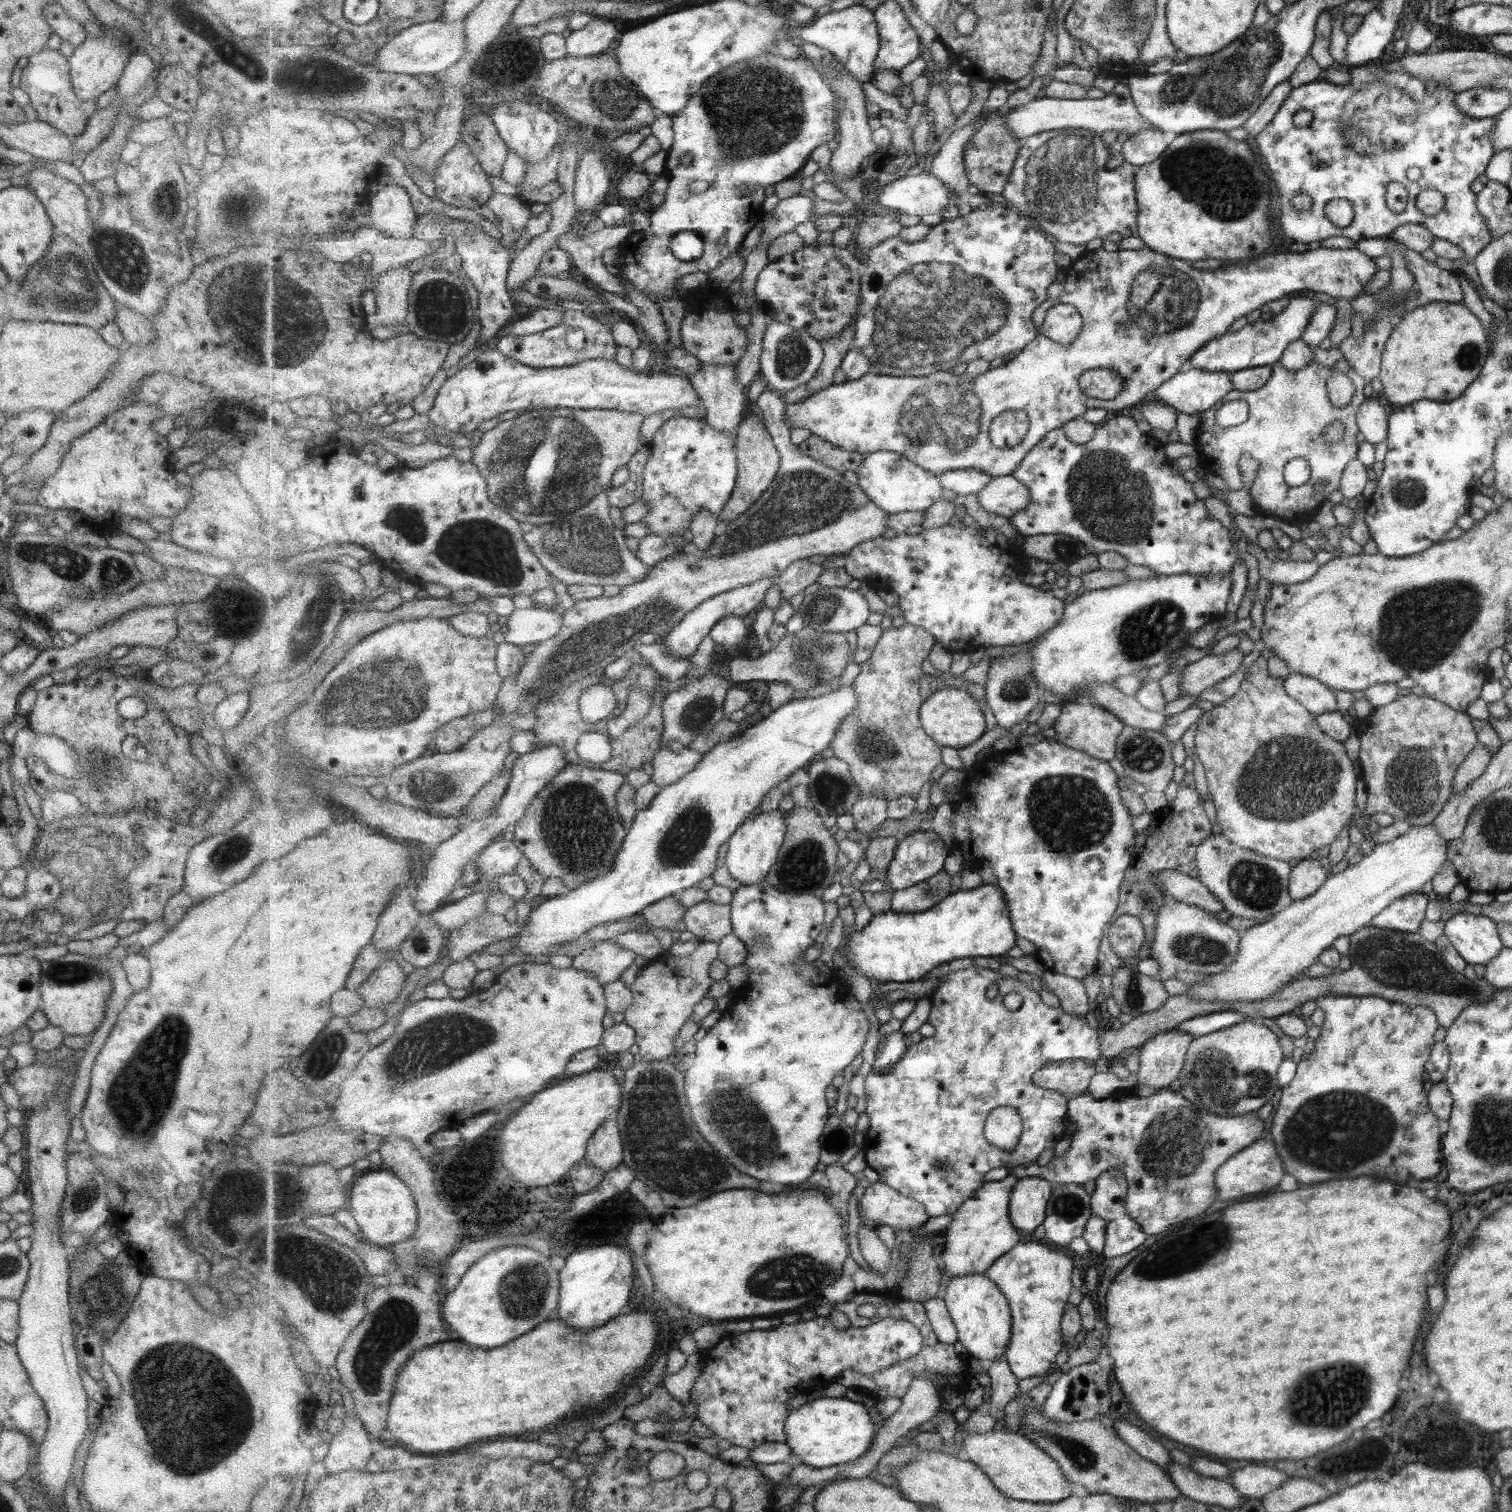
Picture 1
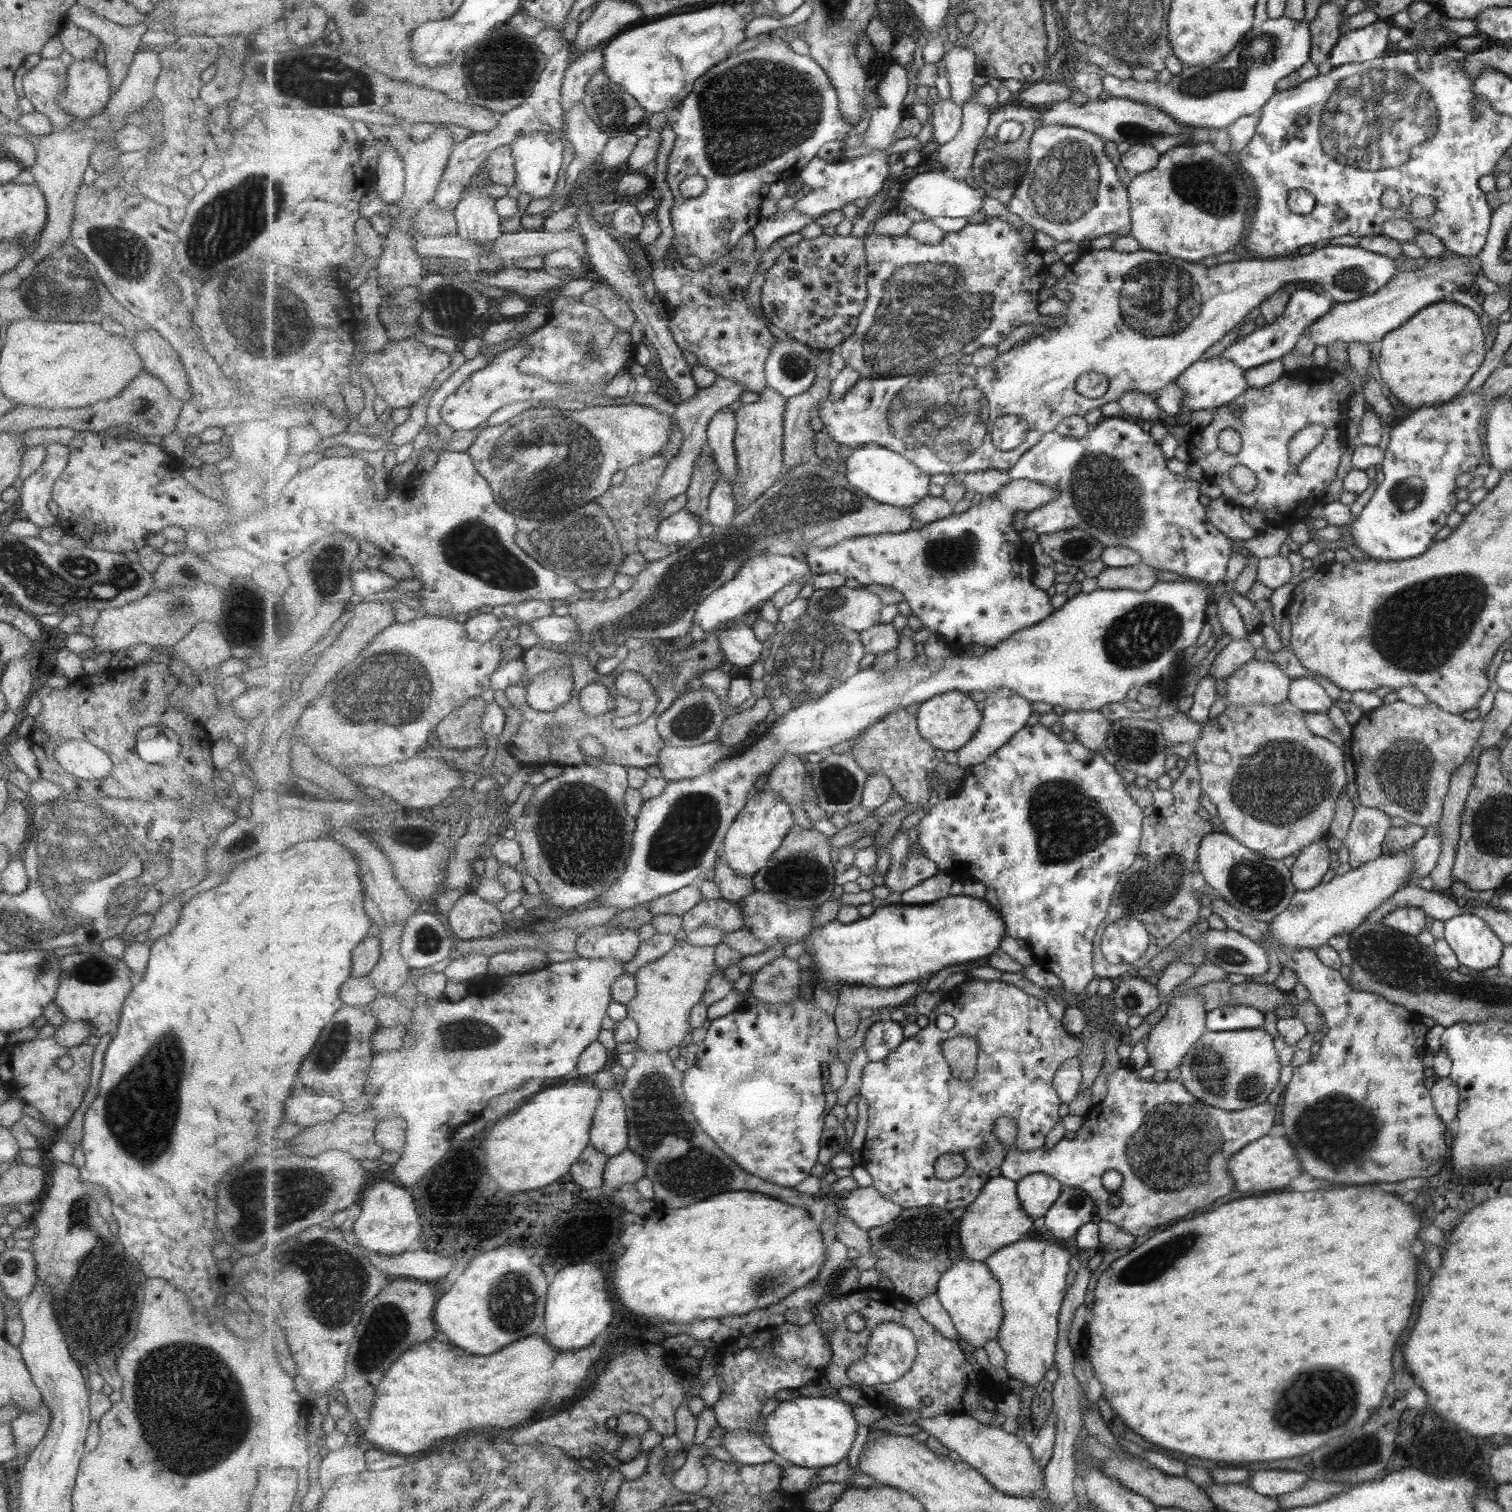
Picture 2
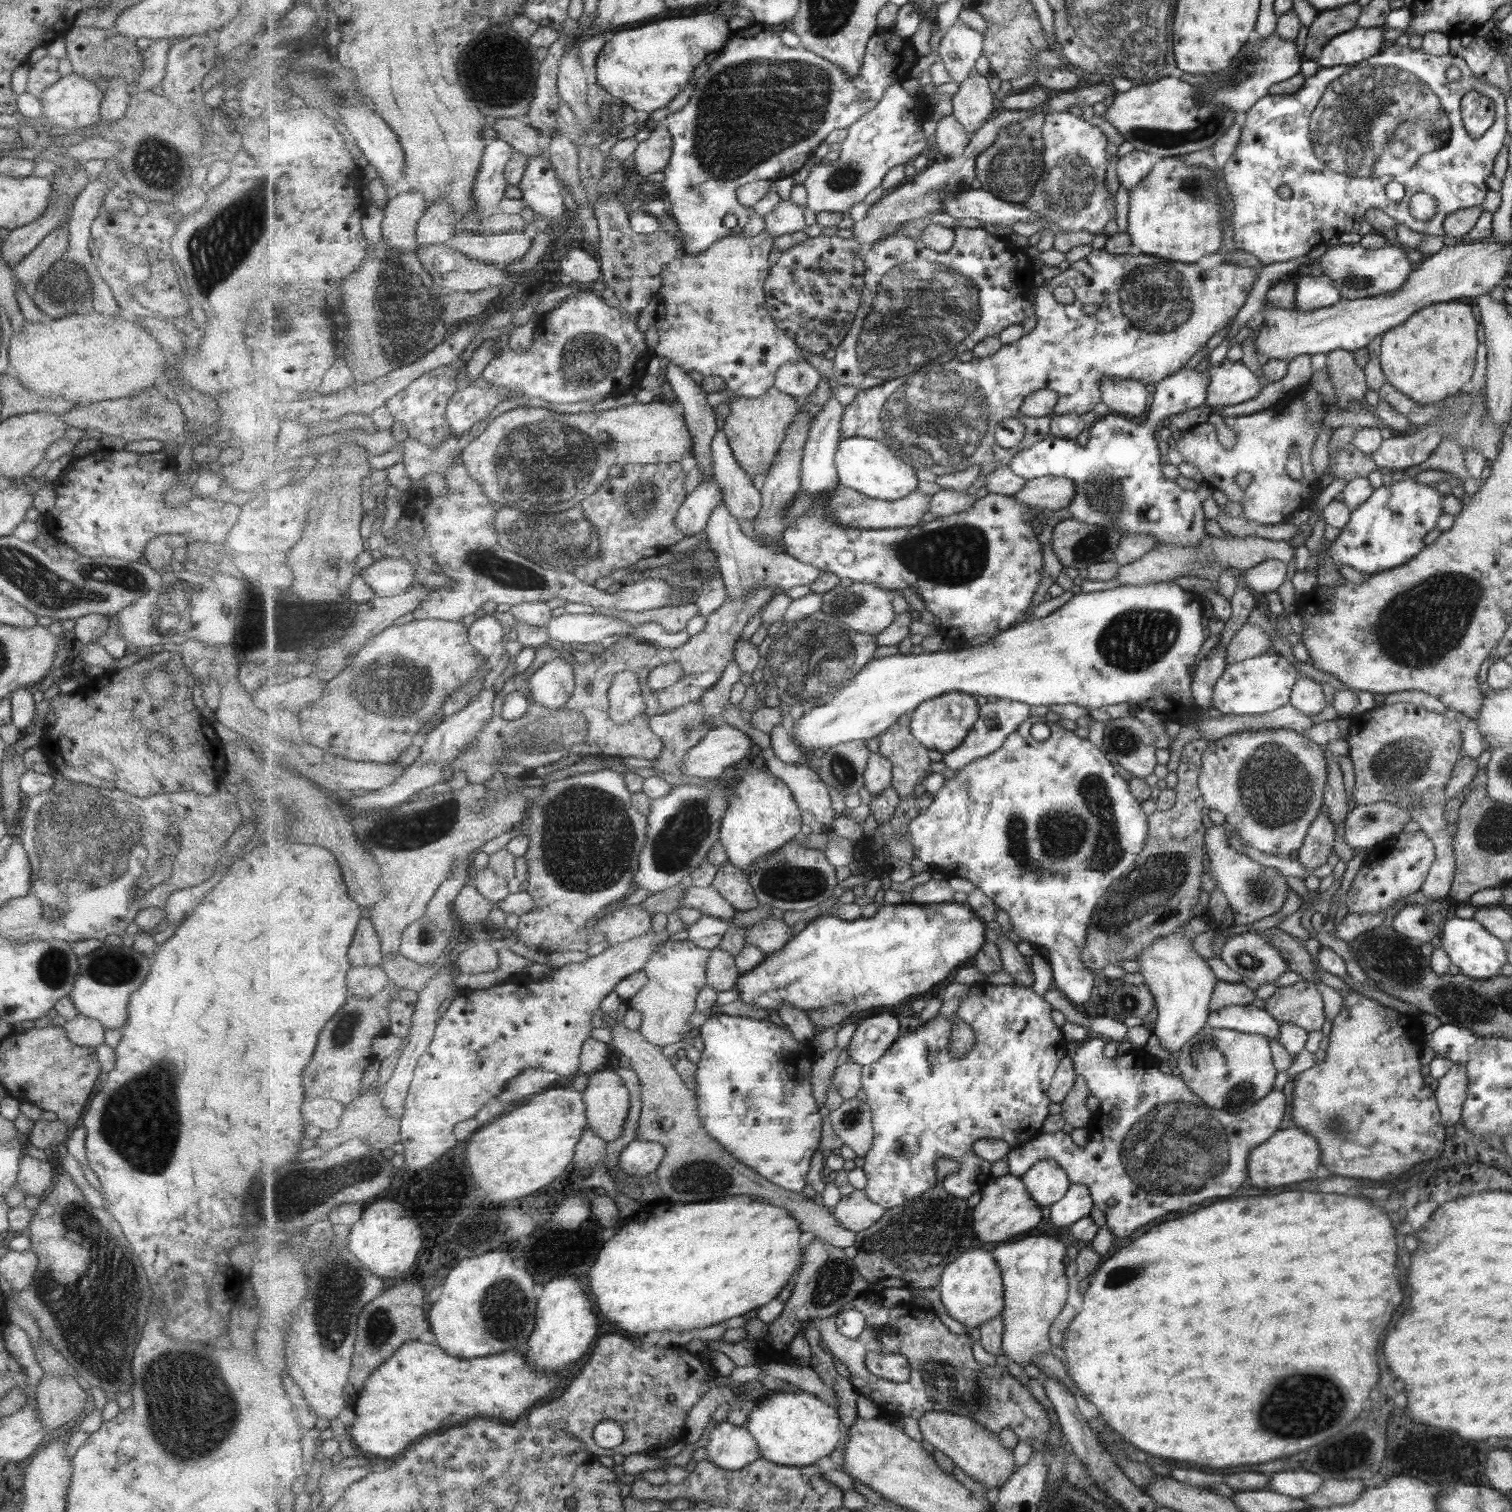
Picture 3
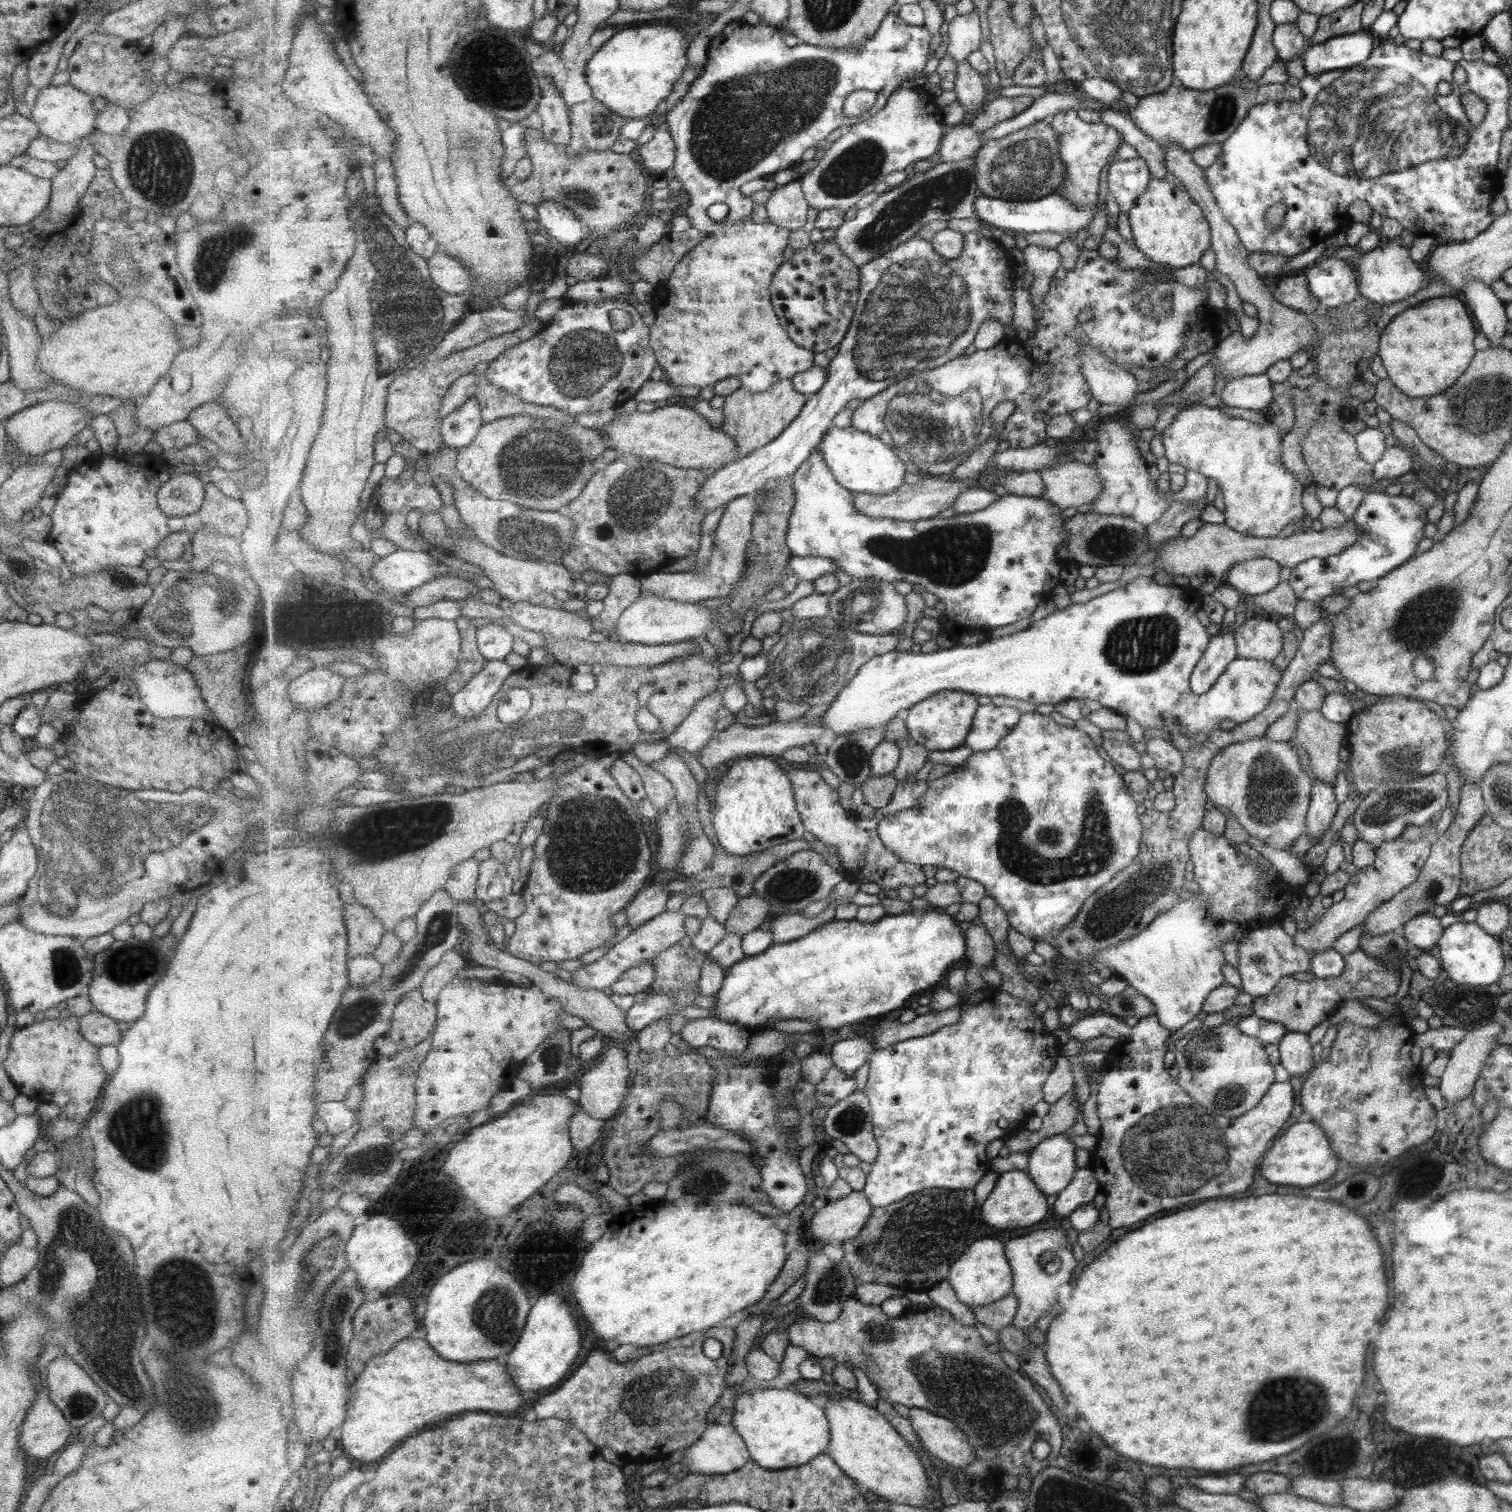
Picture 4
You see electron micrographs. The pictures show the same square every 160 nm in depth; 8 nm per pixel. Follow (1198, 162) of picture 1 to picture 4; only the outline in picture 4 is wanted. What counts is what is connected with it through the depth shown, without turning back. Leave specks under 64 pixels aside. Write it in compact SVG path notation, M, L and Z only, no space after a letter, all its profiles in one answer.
M1150 177L1145 190L1135 200L1129 210L1128 222L1132 233L1132 243L1151 261L1159 267L1167 269L1183 268L1199 262L1201 254L1211 247L1211 230L1203 212L1183 186L1173 187L1166 179Z

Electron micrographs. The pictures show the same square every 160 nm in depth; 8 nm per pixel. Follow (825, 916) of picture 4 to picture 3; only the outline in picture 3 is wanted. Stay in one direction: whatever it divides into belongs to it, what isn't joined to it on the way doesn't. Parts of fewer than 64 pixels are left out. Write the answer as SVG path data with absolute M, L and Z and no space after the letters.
M773 916L765 917L746 930L748 944L758 946L766 956L783 950L792 938L791 927Z

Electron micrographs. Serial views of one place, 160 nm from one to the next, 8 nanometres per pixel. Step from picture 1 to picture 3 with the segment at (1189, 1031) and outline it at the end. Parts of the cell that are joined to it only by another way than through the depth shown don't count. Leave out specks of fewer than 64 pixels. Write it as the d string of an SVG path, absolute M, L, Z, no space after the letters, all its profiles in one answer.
M1251 1004L1231 1005L1208 1014L1207 1026L1211 1029L1233 1030L1241 1034L1257 1034L1265 1038L1278 1037L1280 1024L1265 1009Z

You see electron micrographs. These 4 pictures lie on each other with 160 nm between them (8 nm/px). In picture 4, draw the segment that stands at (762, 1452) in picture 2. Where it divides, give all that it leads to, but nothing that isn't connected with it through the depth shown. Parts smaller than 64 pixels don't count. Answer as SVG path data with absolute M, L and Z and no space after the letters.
M731 1422L727 1425L709 1425L702 1437L685 1449L680 1462L689 1469L689 1474L729 1474L743 1468L751 1460L748 1444Z

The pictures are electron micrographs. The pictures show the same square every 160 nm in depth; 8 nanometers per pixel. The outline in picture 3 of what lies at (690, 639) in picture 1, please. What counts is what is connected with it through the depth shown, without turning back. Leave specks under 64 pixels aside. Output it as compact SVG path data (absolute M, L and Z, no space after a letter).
M721 499L718 507L711 513L706 532L711 548L715 550L721 566L722 579L726 586L728 598L741 598L747 592L759 587L775 587L779 591L791 590L795 586L811 587L823 571L817 566L796 560L786 552L775 552L767 546L757 544L755 540L749 540L749 536L743 534L741 524L728 509L725 499Z

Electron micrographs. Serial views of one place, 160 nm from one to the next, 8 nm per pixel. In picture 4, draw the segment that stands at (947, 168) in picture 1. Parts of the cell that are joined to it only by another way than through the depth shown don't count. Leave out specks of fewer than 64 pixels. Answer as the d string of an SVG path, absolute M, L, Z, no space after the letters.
M968 61L958 64L958 76L955 82L956 100L966 112L966 122L978 116L991 100L993 93L987 93L983 75L971 67Z

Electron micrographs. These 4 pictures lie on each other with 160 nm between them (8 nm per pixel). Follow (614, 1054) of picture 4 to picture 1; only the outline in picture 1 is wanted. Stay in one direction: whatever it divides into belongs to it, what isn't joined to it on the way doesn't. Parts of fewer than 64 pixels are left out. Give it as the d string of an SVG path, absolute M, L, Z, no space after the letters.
M612 1118L592 1136L586 1157L605 1174L624 1162L625 1143L616 1118Z

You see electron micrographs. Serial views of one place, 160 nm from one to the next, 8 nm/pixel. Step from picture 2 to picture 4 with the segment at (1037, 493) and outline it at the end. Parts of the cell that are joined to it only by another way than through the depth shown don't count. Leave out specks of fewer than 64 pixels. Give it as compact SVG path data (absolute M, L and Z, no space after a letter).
M1070 460L1042 470L1045 492L1042 498L1060 506L1062 510L1070 506L1089 504L1100 493L1100 478L1089 464Z

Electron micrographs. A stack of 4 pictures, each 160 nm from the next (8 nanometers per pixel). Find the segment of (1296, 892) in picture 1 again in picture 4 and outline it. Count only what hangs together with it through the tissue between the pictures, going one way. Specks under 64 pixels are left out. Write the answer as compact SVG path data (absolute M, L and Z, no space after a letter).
M1314 780L1312 782L1312 800L1308 806L1306 834L1315 842L1321 840L1323 832L1330 828L1331 818L1335 814L1337 802L1333 798L1333 789L1328 783Z

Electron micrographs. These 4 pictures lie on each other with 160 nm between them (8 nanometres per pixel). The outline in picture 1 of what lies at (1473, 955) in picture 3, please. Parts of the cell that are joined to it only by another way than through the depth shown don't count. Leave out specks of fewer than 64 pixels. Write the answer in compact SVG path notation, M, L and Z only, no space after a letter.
M1454 914L1444 922L1443 935L1467 965L1487 966L1502 949L1496 922L1485 915Z

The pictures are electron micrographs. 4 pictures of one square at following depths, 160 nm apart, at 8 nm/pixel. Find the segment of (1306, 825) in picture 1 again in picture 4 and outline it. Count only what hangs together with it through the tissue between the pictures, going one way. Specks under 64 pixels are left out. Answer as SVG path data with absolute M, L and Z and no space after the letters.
M1255 737L1228 744L1212 758L1204 793L1211 804L1227 808L1248 836L1281 850L1289 848L1307 830L1305 823L1314 780L1309 771L1301 770L1292 744Z

